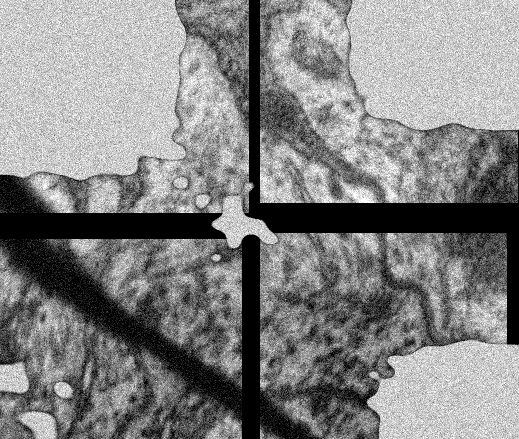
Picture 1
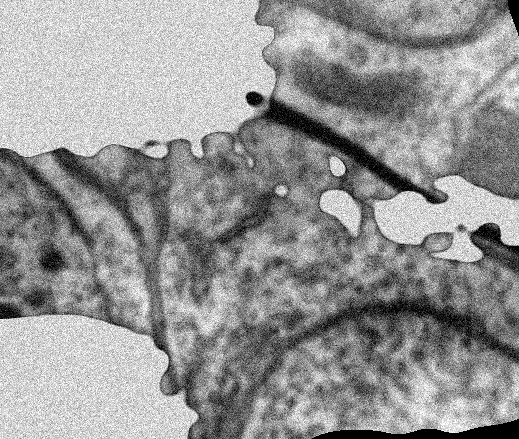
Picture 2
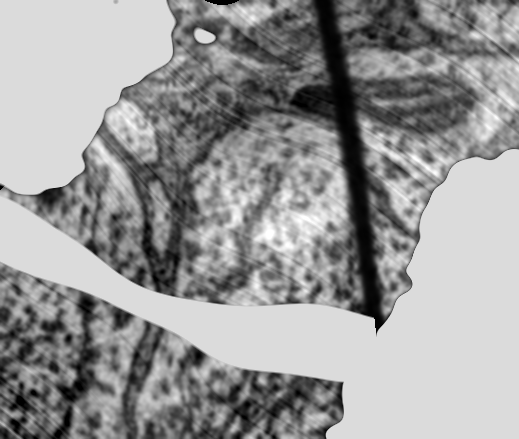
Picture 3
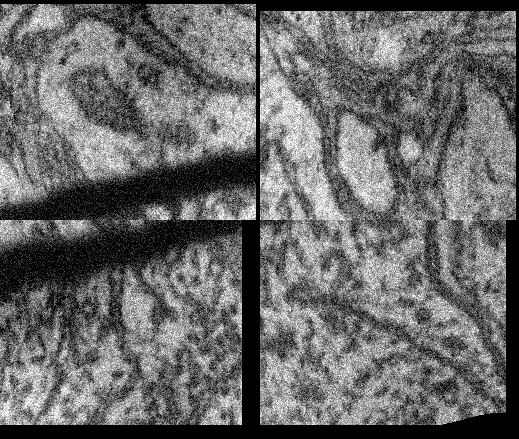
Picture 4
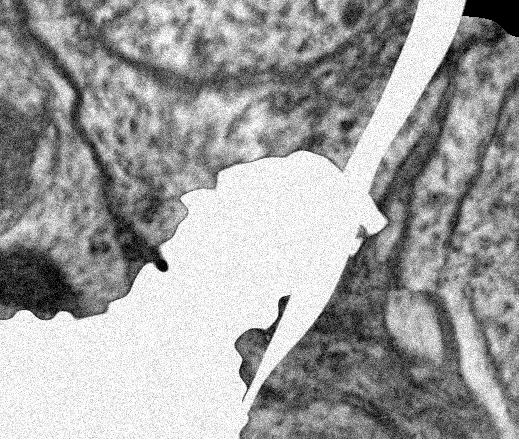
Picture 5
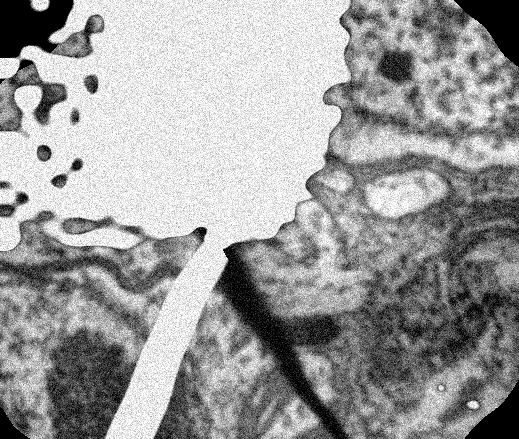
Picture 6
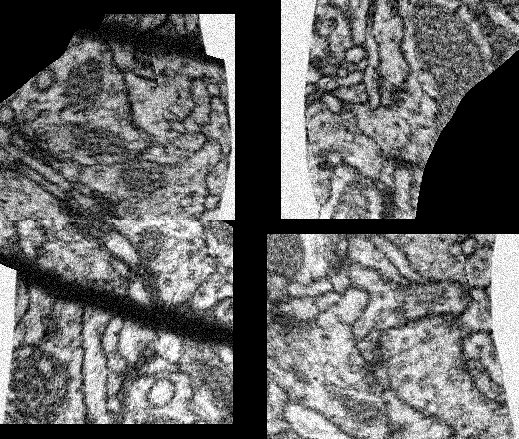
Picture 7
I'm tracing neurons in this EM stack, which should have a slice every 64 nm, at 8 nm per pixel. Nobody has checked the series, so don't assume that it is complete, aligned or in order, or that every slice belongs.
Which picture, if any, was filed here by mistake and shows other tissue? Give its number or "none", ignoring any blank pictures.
7

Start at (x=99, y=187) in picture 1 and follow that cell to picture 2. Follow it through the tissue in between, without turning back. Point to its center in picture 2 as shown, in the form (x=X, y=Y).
(x=140, y=207)

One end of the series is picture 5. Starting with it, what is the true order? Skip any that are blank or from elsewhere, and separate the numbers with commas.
5, 3, 6, 2, 4, 1

